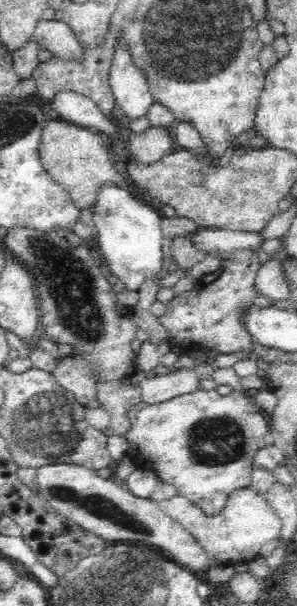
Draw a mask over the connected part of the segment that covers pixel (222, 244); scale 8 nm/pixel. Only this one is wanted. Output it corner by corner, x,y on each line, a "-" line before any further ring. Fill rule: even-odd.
201,228
193,234
195,244
203,248
205,252
217,252
217,250
251,250
259,252
259,246
263,244
261,232
233,232
233,230
215,230
215,228

